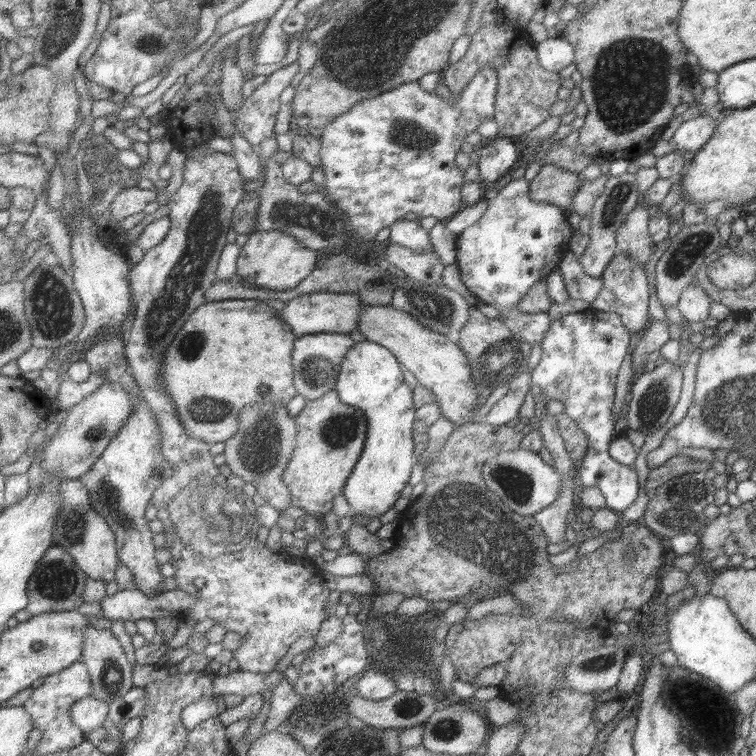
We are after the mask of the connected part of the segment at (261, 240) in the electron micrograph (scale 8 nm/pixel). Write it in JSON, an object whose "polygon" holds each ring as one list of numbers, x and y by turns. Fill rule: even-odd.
{"polygon":[[281,230,257,231,250,235,242,247,238,260,238,274,247,282,253,282,269,290,291,290,297,288,315,270,319,262,321,258,316,250,303,246,297,237]]}

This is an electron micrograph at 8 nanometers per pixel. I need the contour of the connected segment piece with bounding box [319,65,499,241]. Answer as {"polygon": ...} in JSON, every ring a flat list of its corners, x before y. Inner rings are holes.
{"polygon":[[485,65,485,67,473,77,467,89,461,93,461,97,452,96,449,100,445,100,443,97,437,96,437,94,431,93,431,91,427,91,419,81,410,82,377,97,363,99,361,102,357,103,351,111,339,115,332,123,327,124,327,129,321,131,319,134,323,144,323,149,321,149,321,164,323,164,323,172,325,172,326,177,326,188,323,190,326,195,335,202,337,208,342,210,343,214,345,214,345,218,349,220,349,226,351,226,351,230,353,230,353,234,355,234,355,238,361,238,361,240,367,241,375,240,375,236,377,236,383,228,390,228,397,220,405,218,405,216,411,214,411,212,420,218,433,216,439,221,442,221,443,219,451,218,465,207,462,195,462,190,466,184,465,172,457,166,455,158,457,158,457,154,461,152,461,146,463,146,465,138,467,138,469,134,477,132,477,128,479,128,481,122,495,118,497,92,499,92,499,71,497,71,495,65]]}

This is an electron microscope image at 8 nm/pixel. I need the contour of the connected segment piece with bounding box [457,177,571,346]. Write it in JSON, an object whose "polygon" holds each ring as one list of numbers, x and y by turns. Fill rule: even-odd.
{"polygon":[[522,177,510,181,498,191,494,199,489,198,489,207,483,213,483,218,458,235,457,263,461,269,462,281,478,296,487,309,494,307,503,315,503,322,511,332,523,336,533,346,541,343,543,334,549,330,551,319,546,311,535,313,521,311,519,302,539,282,539,279,543,279,557,268,563,254,570,249,567,248,567,244,570,244,569,238,571,238,571,228,565,216,561,218,558,205,549,203,549,216,539,216,543,214,543,206,545,202,537,202,531,198,529,180]]}

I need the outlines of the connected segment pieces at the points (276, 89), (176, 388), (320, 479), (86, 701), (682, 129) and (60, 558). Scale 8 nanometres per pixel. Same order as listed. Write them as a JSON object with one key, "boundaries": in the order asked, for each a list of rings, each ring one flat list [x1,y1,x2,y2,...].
{"boundaries":[[[294,62,267,76,265,82,245,99,237,116,233,116,236,131,254,145,265,138,277,138,275,124,281,110,281,94,299,72,299,62]],[[251,303,251,310,249,310,248,304,245,306,245,310,211,310,211,312,207,312,205,306,199,307,190,316,190,319,187,320,185,326,179,331,179,334,175,336,175,340,171,342,169,350,165,352,166,370,164,371,164,376,161,378,161,380,164,380,164,384,166,384,166,392,170,394,178,412,180,412,180,417,182,418,183,425,187,428,188,434,192,438,205,440,209,444,226,443,239,432,239,420,245,408,263,404,268,404,272,412,286,408,287,404,298,395,294,384,296,376,296,371,294,370,294,350,297,338,295,332,293,332,293,328,291,328,291,324,287,320,281,317,278,312,266,309,261,305]],[[336,390,327,392,321,399,307,402,295,420,297,445,283,478,291,489,294,507,323,518,332,510,335,496,344,494,347,481,365,451,370,424,364,411,344,404]],[[85,696,71,708,71,719,86,733,90,733,104,726,109,710,109,703,93,696]],[[699,115,683,121,674,131,670,142,678,152,696,153,715,132,715,127,717,127,717,122,713,118]],[[55,544,47,551,31,577,28,586,29,605,19,611,15,617,19,622,25,622,44,612,76,610,83,604,87,581,87,573,77,564,74,556,71,556,71,553,61,545]]]}

